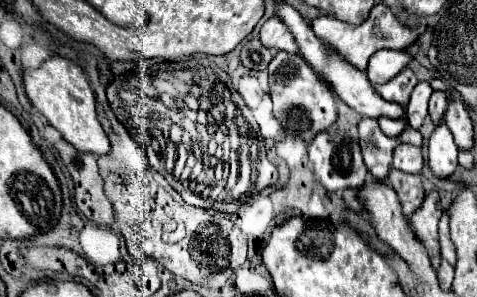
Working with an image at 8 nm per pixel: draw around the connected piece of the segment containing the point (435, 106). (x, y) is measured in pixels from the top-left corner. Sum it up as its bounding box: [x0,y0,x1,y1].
[430,90,446,124]

